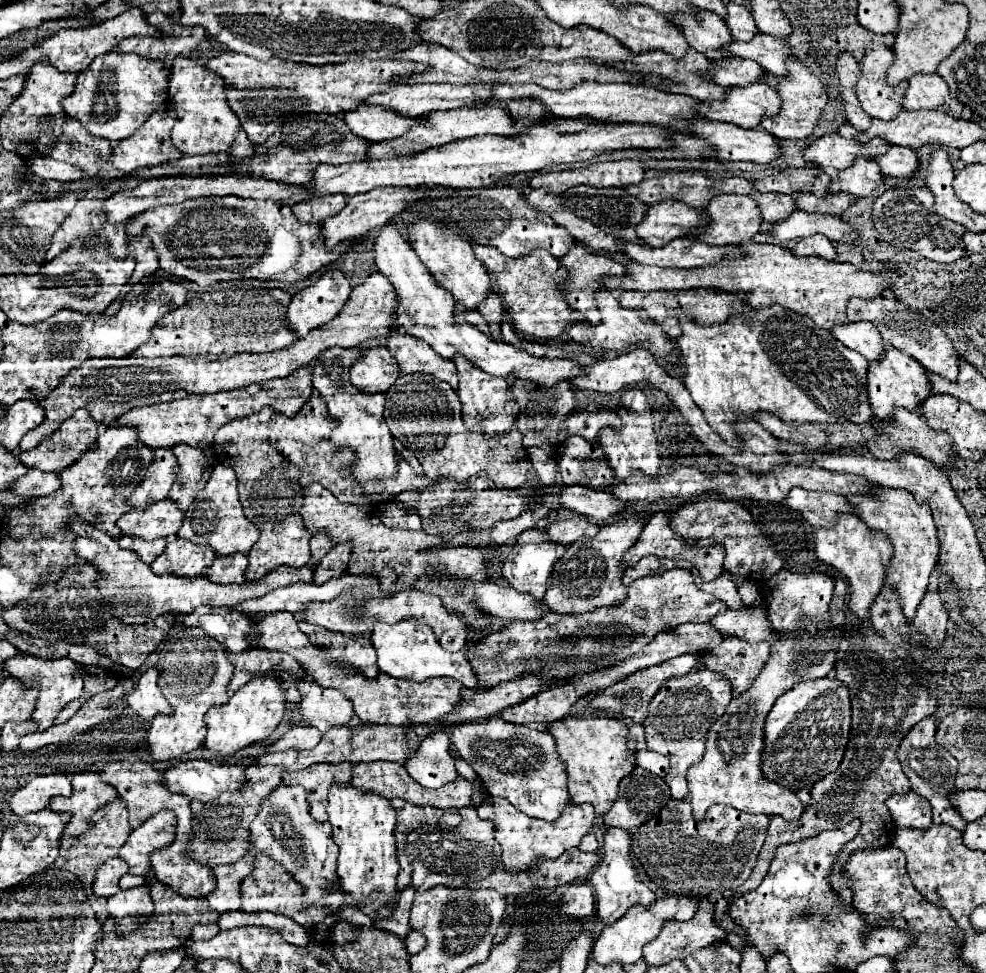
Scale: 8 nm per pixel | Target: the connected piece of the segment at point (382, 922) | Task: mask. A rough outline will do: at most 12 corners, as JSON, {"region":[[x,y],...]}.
{"region":[[415,889],[401,891],[399,905],[387,919],[375,919],[373,927],[407,937],[411,901]]}

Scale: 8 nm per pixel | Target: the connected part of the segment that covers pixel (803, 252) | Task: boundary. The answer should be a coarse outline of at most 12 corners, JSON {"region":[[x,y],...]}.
{"region":[[823,235],[801,239],[795,257],[823,257],[833,261],[837,257],[835,245]]}

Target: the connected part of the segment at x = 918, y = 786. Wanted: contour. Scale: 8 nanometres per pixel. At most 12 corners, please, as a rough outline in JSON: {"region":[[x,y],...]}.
{"region":[[935,719],[919,721],[897,759],[933,823],[965,829],[951,807],[957,761],[935,743]]}

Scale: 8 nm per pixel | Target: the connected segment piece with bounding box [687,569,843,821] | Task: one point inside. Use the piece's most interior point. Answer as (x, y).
(797, 606)

